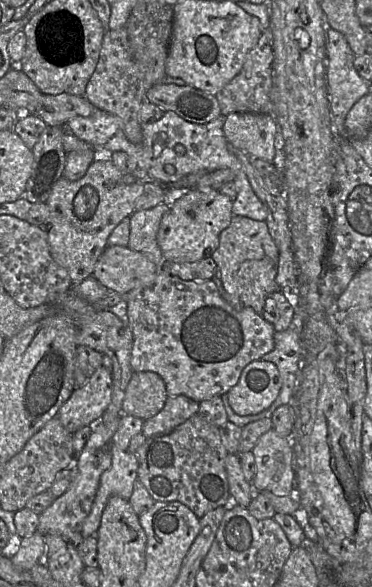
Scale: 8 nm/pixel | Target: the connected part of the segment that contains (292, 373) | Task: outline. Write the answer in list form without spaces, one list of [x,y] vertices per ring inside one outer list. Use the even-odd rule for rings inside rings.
[[[288,328],[282,332],[275,332],[274,348],[265,354],[260,360],[274,363],[280,373],[281,390],[276,400],[265,411],[248,416],[236,414],[228,401],[228,394],[221,396],[226,410],[228,421],[238,427],[245,427],[251,422],[263,418],[271,418],[274,411],[282,405],[291,405],[294,387],[299,376],[299,370],[304,360],[304,351],[300,342],[299,330]]]

